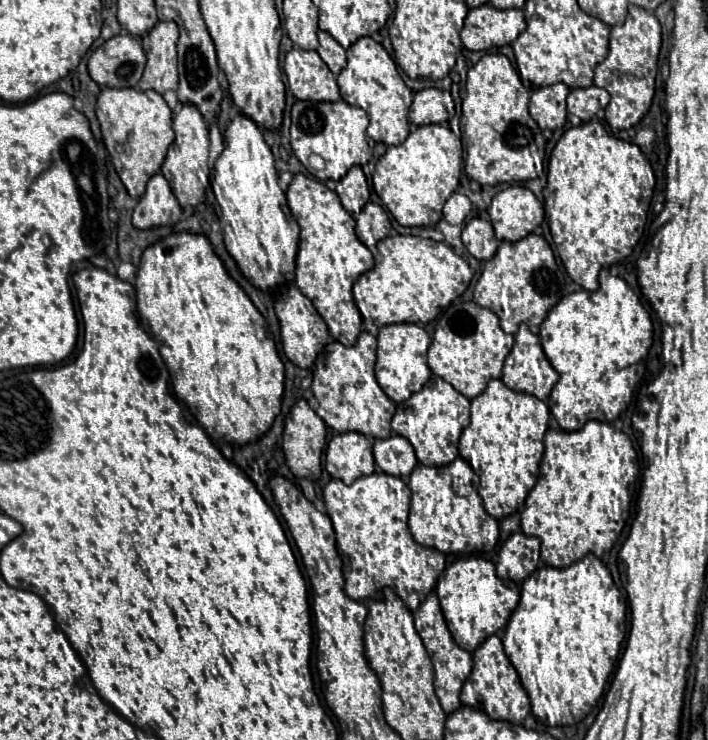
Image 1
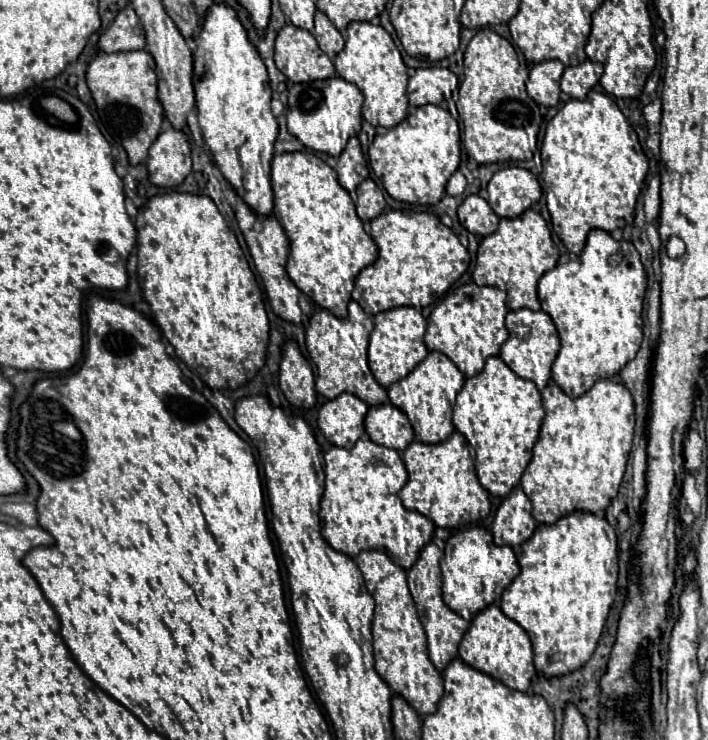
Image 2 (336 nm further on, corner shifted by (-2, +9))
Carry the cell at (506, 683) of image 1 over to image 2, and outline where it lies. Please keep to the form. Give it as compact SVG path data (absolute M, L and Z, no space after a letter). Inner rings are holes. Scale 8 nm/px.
M496 604L484 608L476 618L470 622L470 630L464 634L460 648L458 648L460 660L464 660L474 670L480 670L496 680L500 680L504 686L526 692L530 686L530 680L534 676L534 664L532 664L532 644L526 634L526 630L510 620Z

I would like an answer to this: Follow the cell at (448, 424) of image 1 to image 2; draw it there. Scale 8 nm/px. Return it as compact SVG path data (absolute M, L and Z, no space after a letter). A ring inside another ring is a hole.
M430 352L406 378L394 382L388 388L388 396L390 402L408 416L416 440L424 444L440 444L448 440L454 432L452 410L462 386L464 386L464 376L456 368L456 364L440 352Z

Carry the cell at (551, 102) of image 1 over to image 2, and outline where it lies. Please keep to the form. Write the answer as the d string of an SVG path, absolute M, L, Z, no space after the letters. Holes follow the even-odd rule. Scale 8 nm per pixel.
M548 60L532 66L530 76L526 80L528 96L542 106L556 106L560 100L560 78L564 72L564 64L560 60Z

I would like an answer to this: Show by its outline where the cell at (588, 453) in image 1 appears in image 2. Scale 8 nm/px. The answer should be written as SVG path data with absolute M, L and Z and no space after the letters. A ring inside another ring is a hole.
M550 380L548 386L542 390L542 402L546 416L542 422L540 438L532 450L532 460L520 480L524 494L532 502L532 516L538 524L556 524L560 518L574 512L604 512L618 494L632 450L634 402L628 388L612 380L598 380L584 396L570 398L560 390L554 380Z

